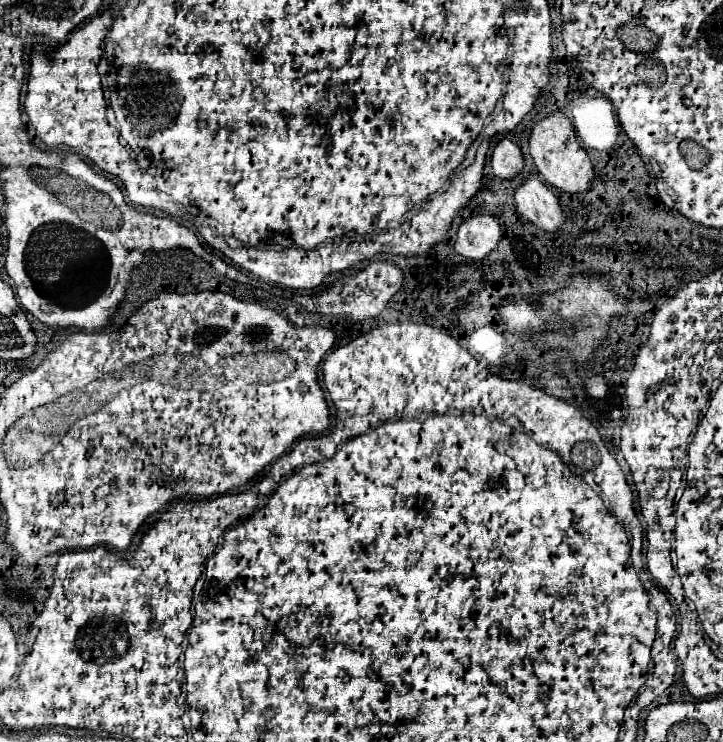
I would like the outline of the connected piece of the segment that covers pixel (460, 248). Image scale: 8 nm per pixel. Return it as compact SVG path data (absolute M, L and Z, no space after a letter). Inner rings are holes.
M476 215L466 219L456 233L456 239L452 243L454 251L470 257L470 259L482 259L496 247L500 239L500 225L490 215Z

